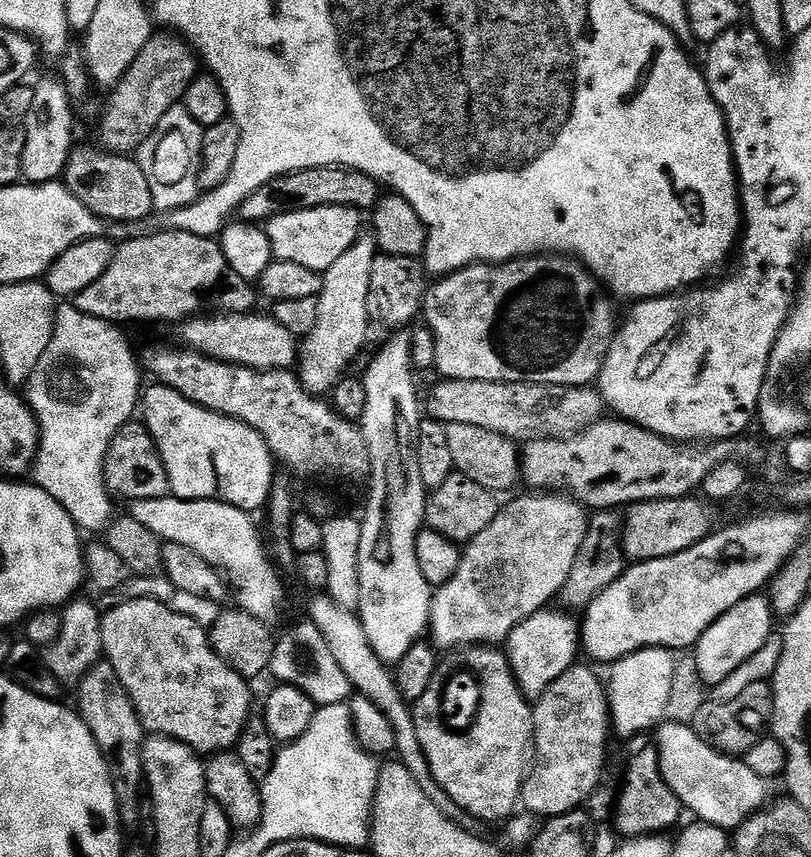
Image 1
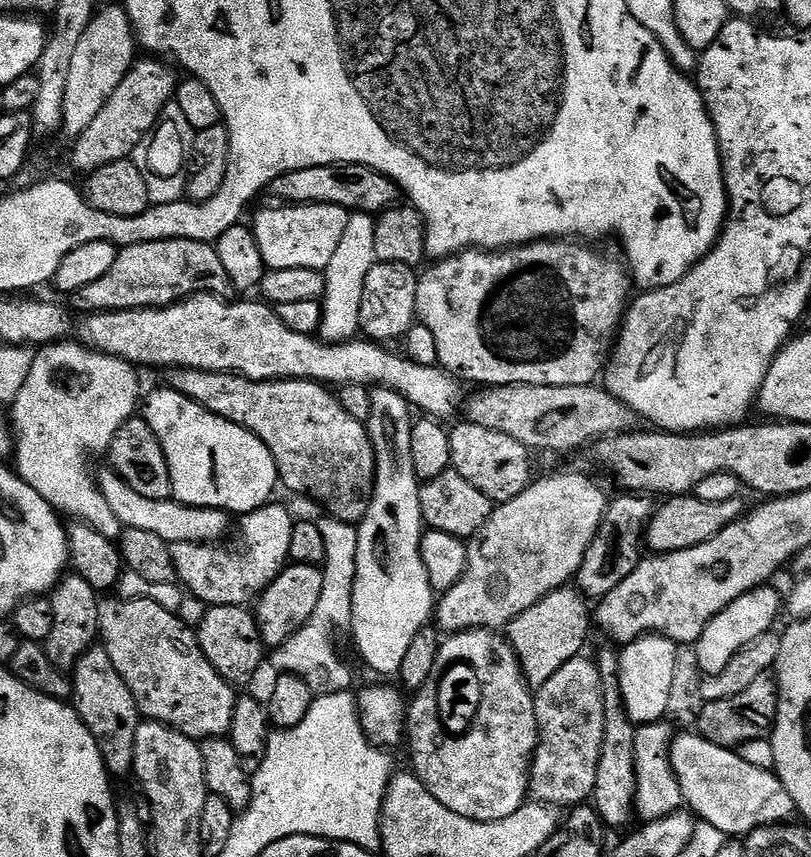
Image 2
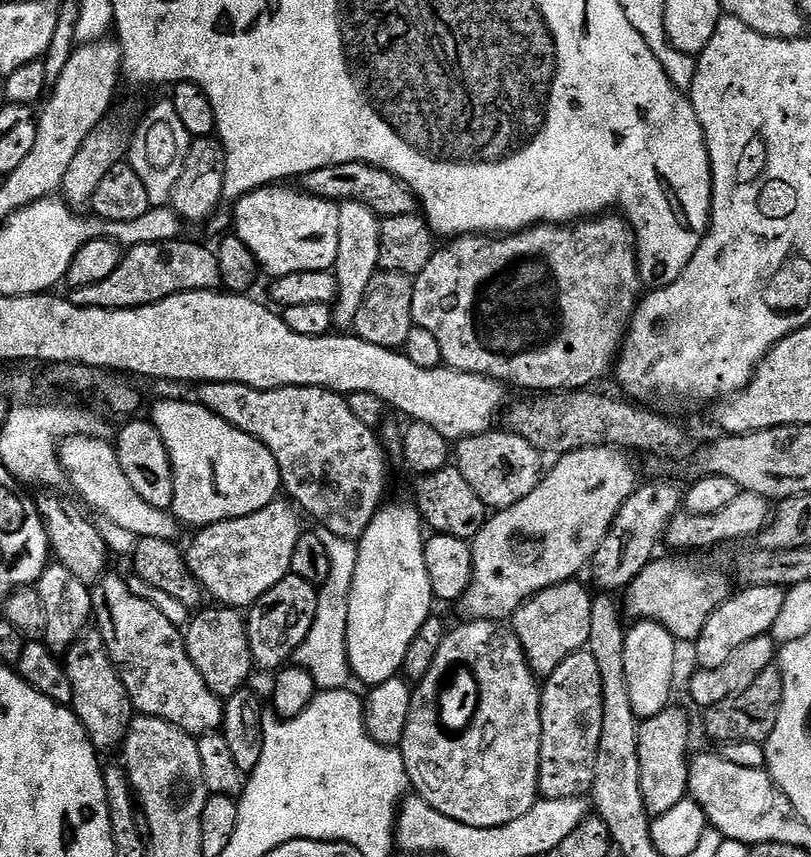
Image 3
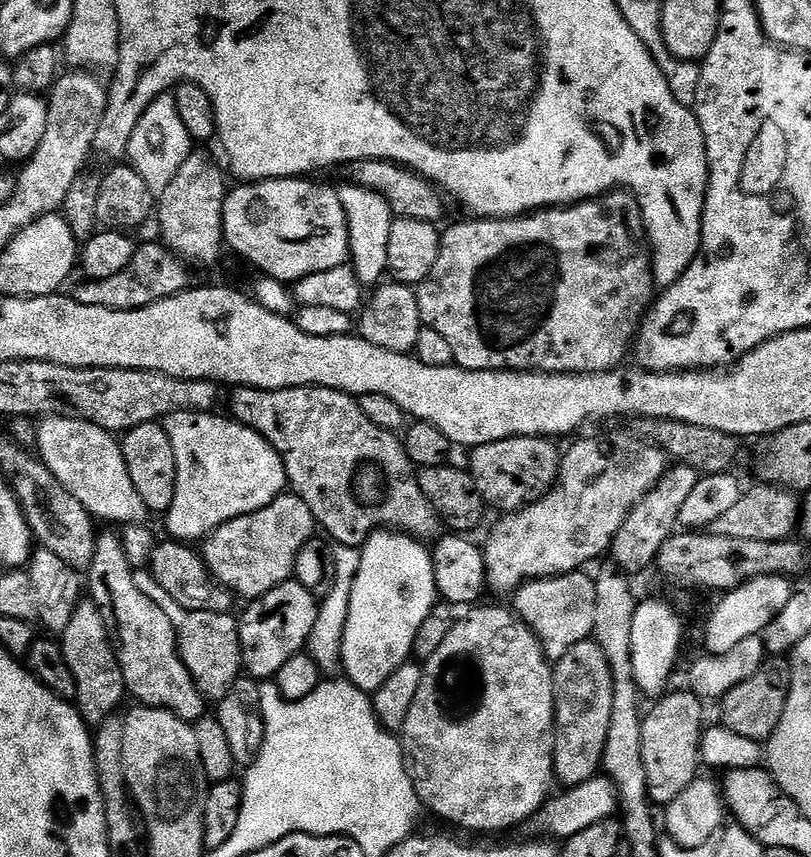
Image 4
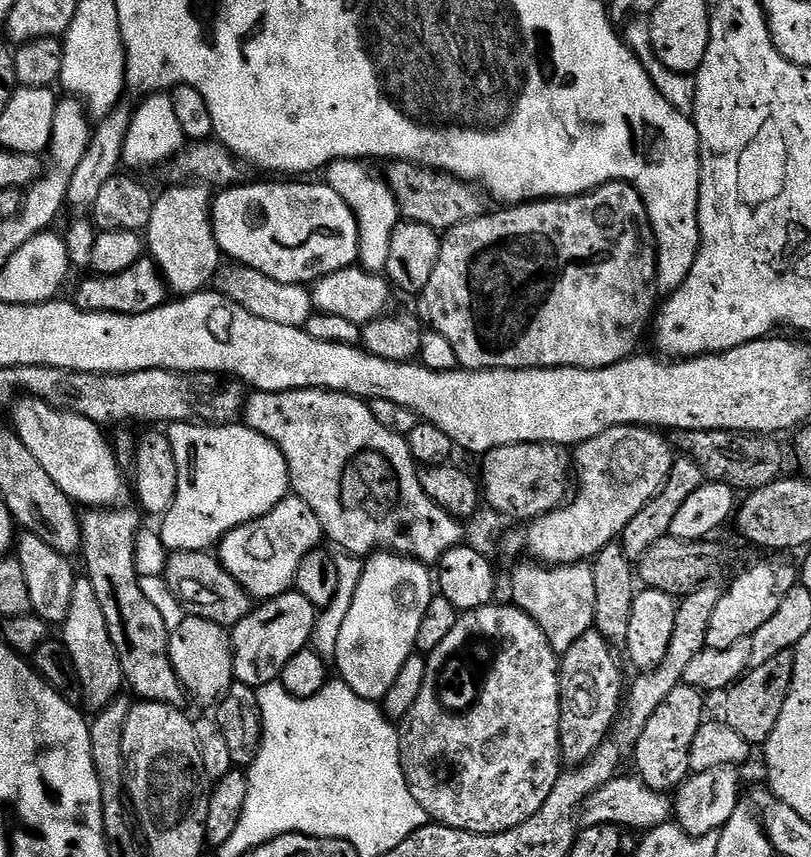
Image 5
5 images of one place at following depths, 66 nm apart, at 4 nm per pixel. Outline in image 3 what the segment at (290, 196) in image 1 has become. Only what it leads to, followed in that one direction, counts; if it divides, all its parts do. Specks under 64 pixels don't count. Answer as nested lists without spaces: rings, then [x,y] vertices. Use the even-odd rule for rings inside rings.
[[[363,160],[342,162],[334,166],[322,166],[318,170],[307,172],[302,178],[302,188],[311,196],[318,196],[323,200],[333,202],[358,200],[367,204],[368,208],[381,218],[410,214],[416,212],[418,208],[418,197],[412,192],[409,184],[402,182],[397,176],[378,166],[364,163]]]

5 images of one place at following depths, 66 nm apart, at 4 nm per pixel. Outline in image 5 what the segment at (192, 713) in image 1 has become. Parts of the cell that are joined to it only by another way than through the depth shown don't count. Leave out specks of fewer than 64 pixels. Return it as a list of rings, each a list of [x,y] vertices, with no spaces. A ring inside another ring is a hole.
[[[120,507],[88,510],[80,516],[80,547],[84,568],[88,571],[85,572],[86,578],[98,593],[102,614],[106,614],[106,626],[110,626],[110,642],[114,642],[114,650],[118,650],[124,683],[130,692],[132,688],[131,695],[141,701],[149,700],[180,708],[183,700],[186,700],[186,693],[170,662],[170,624],[164,621],[159,606],[140,589],[141,581],[136,575],[134,546],[136,535],[142,527],[141,513],[135,507]]]

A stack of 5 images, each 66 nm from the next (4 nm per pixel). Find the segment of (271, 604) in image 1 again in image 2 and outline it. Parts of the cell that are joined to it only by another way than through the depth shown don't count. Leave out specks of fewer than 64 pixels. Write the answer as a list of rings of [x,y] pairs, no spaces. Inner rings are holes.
[[[105,470],[99,473],[98,483],[100,493],[106,498],[110,510],[114,510],[118,522],[124,528],[134,530],[150,530],[158,534],[167,544],[177,544],[178,542],[198,542],[206,544],[219,541],[228,532],[229,513],[220,512],[216,508],[191,508],[185,504],[177,504],[175,500],[155,500],[154,498],[142,498],[142,494],[134,494],[130,486],[117,472]]]

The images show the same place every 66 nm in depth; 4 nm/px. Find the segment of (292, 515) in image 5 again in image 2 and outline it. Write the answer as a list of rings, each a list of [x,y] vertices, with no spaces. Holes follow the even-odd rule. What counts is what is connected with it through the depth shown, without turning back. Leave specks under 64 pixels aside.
[[[276,503],[263,504],[258,510],[239,517],[240,537],[236,540],[236,548],[227,548],[224,542],[169,544],[176,579],[181,585],[184,583],[185,590],[194,599],[201,600],[208,608],[243,608],[271,589],[280,571],[290,563],[290,534],[294,523],[294,516]]]

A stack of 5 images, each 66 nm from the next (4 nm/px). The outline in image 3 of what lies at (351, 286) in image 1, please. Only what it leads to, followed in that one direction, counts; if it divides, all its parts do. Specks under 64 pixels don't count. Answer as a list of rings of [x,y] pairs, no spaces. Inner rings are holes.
[[[358,200],[343,201],[338,207],[338,258],[334,269],[337,329],[348,330],[355,325],[362,298],[366,298],[366,290],[380,268],[380,222],[381,217]]]

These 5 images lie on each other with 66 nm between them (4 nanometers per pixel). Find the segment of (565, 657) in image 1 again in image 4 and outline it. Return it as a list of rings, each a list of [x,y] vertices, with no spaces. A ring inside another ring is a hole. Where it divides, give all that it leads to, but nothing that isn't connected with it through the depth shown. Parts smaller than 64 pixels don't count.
[[[577,570],[574,572],[567,572],[561,576],[546,576],[543,580],[529,580],[527,584],[523,584],[522,587],[517,588],[514,595],[511,597],[511,600],[513,599],[510,601],[511,607],[514,609],[516,615],[519,616],[521,622],[538,638],[538,642],[544,651],[544,656],[550,662],[561,660],[566,654],[570,654],[570,650],[574,650],[574,646],[578,646],[578,642],[582,642],[592,636],[592,631],[594,630],[596,581],[591,575],[588,577],[586,573],[587,571]]]

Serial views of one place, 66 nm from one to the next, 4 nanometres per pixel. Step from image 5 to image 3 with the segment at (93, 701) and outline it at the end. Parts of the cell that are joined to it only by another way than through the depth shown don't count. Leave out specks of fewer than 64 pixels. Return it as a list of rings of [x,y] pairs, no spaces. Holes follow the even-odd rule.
[[[86,630],[74,643],[68,647],[66,655],[63,657],[66,674],[70,674],[70,686],[74,686],[74,698],[70,705],[73,712],[82,722],[90,742],[96,747],[97,753],[112,752],[123,745],[128,737],[128,731],[134,719],[134,709],[130,694],[126,694],[126,686],[122,686],[122,678],[114,666],[114,662],[108,653],[106,642],[102,638],[99,630]]]

